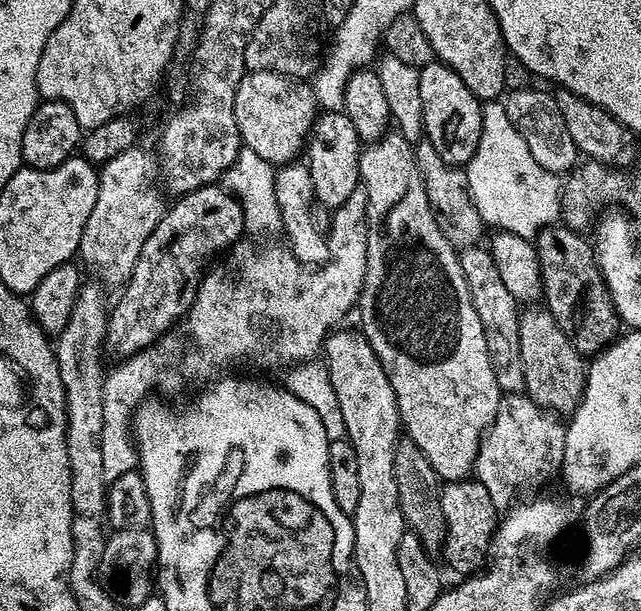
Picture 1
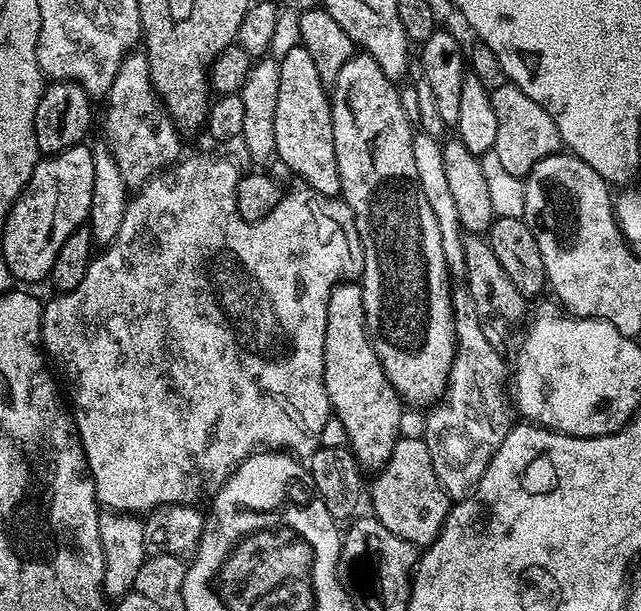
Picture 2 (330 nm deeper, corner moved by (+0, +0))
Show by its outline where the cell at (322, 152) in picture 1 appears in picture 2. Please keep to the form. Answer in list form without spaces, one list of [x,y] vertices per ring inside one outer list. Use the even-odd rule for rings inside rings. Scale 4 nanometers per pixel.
[[[295,46],[284,57],[279,57],[280,81],[278,82],[278,110],[274,110],[274,142],[276,156],[286,166],[290,166],[293,177],[303,182],[313,192],[323,196],[341,195],[340,175],[338,174],[338,158],[334,154],[334,130],[332,129],[332,105],[330,92],[318,78],[318,66],[314,66],[314,58],[303,46]]]

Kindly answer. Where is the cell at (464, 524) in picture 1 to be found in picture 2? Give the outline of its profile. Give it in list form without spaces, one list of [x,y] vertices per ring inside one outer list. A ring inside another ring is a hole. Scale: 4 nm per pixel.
[[[419,435],[407,436],[397,440],[386,466],[375,473],[373,484],[371,481],[371,511],[390,534],[398,534],[398,538],[417,546],[427,546],[433,544],[444,529],[450,501],[434,474],[434,462],[430,462],[426,442]]]

